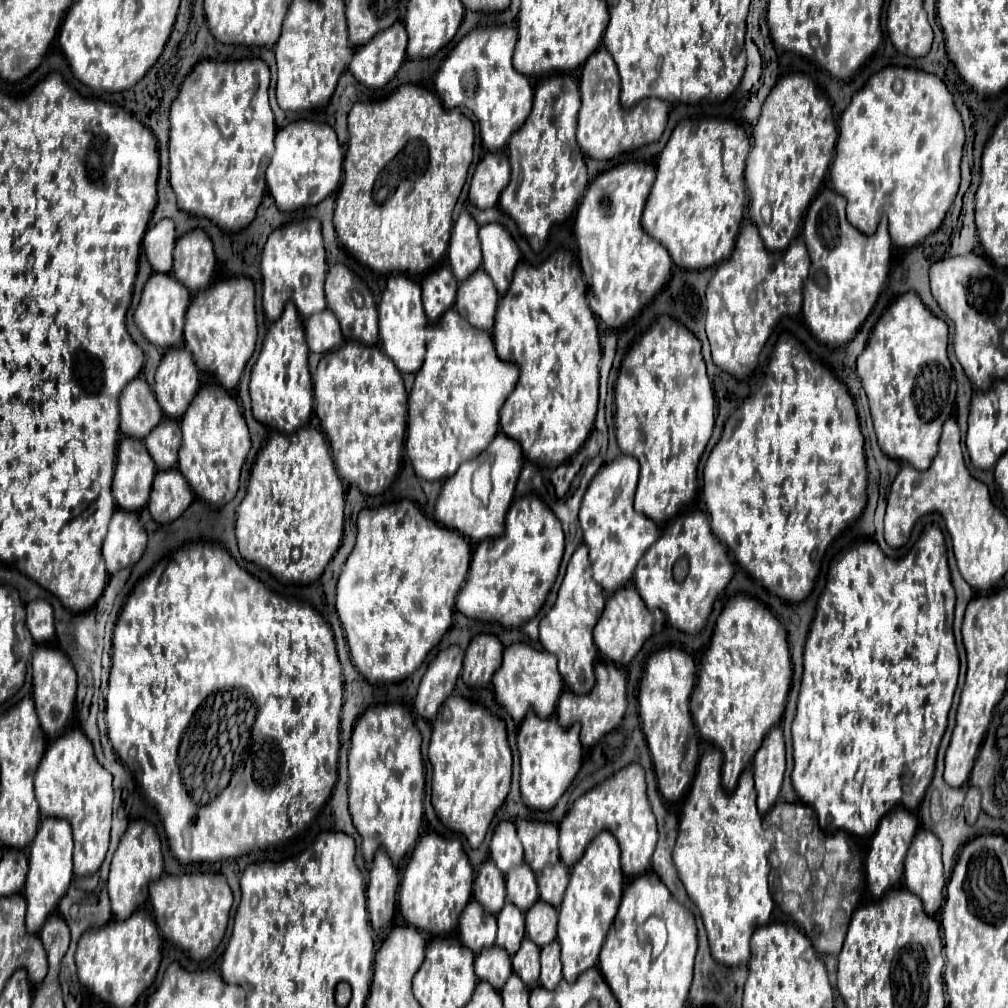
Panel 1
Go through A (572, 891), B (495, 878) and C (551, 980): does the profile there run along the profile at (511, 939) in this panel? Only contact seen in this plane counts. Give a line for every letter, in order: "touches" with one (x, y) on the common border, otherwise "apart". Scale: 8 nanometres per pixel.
A: apart
B: touches (501, 907)
C: apart

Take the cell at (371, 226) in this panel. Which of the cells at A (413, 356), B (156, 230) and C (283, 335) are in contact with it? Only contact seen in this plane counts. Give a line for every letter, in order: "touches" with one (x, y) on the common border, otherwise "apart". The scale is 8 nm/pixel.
A: touches (401, 273)
B: apart
C: apart

